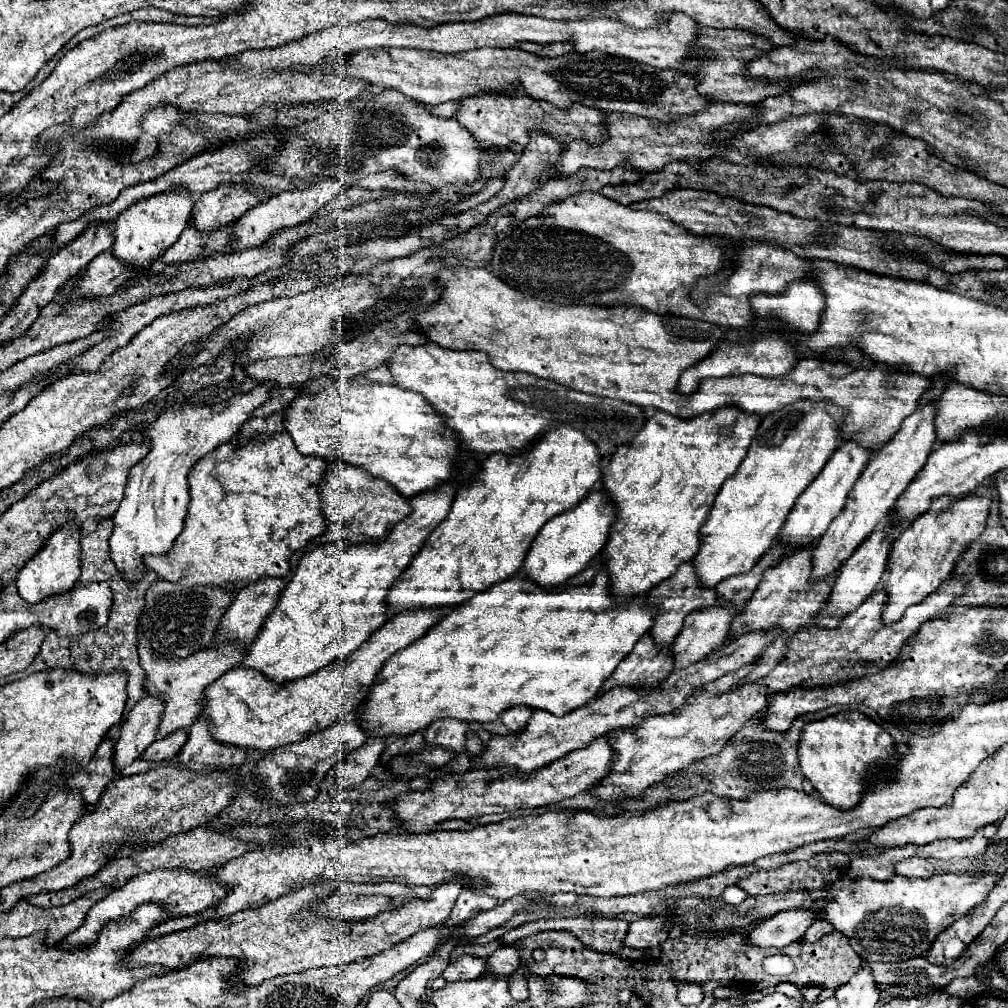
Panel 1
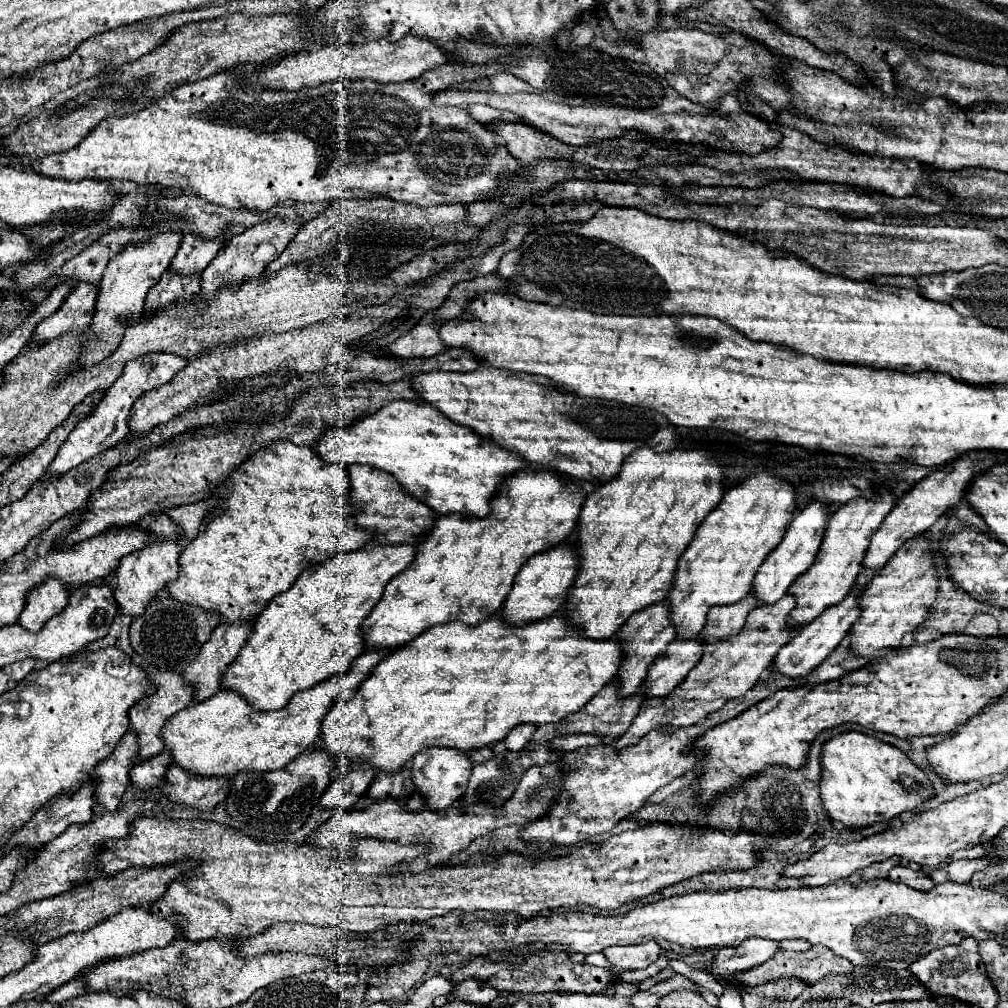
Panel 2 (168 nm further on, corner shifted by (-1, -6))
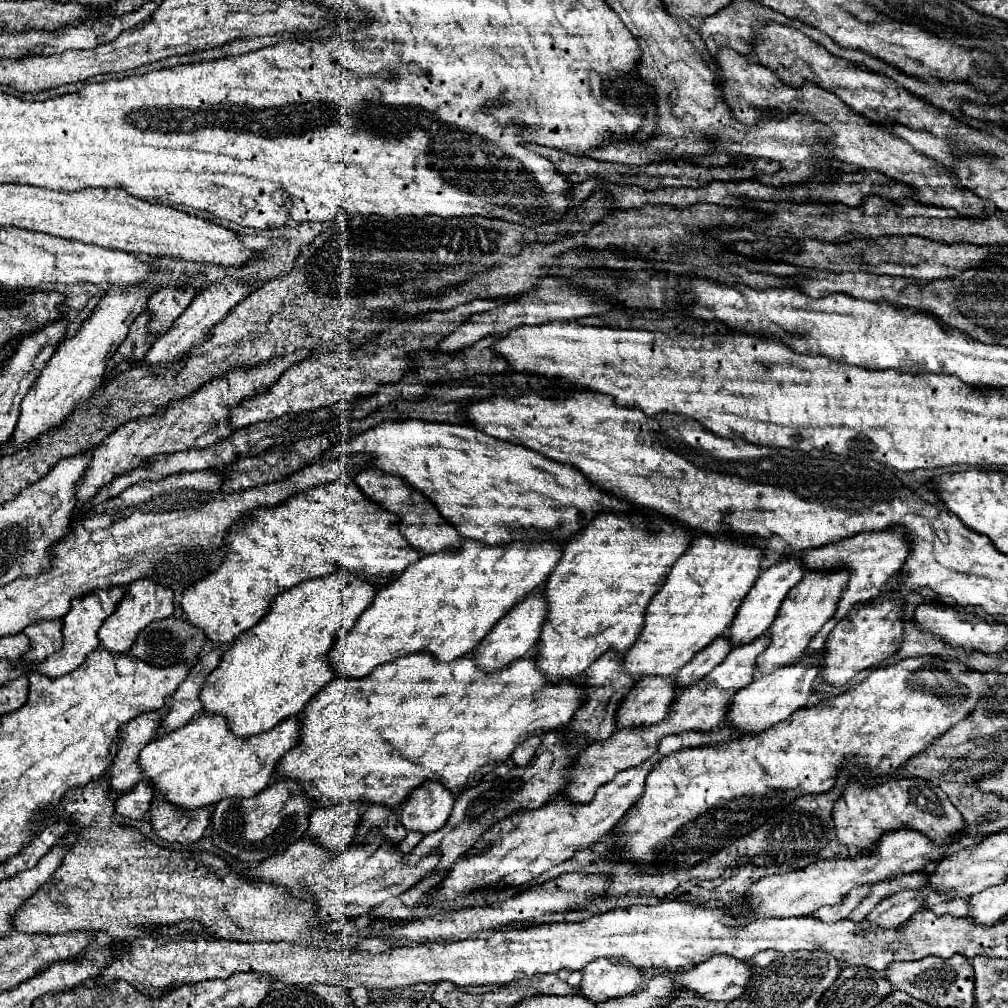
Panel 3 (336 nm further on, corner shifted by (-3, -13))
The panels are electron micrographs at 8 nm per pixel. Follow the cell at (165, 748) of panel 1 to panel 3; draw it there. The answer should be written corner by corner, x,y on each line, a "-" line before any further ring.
143,780
129,792
123,792
117,796
115,810
121,816
141,820
141,818
145,818
149,806
151,806
151,798
153,798
153,786
151,786
151,782

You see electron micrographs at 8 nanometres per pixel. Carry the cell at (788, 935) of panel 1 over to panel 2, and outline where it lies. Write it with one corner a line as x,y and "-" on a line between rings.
747,939
745,943
741,943
741,947
719,949
713,963
721,965
721,967
727,967
729,969
729,983
733,983
735,973
743,973
743,971
749,971
749,969
765,963
777,951
779,951
779,947
777,947
775,941

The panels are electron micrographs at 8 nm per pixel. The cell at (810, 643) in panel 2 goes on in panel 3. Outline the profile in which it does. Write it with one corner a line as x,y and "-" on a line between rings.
823,650
815,654
801,656
795,664
777,668
775,672
767,676
757,676
745,690
739,690
735,698
731,698
731,710
727,712
727,718
731,726
739,734
757,734
761,730
767,730
769,726
785,720
791,712
797,708
803,708
807,704
807,698
813,692
813,682
819,676
823,666

